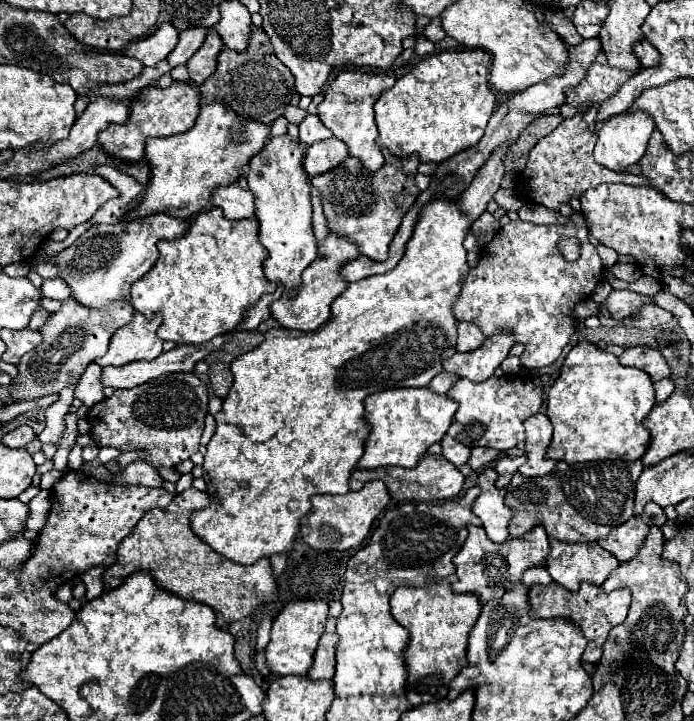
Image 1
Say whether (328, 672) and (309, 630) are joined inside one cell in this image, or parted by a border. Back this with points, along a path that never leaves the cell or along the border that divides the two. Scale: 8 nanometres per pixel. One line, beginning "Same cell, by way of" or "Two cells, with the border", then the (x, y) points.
Two cells, with the border (307, 675), (308, 670), (312, 667), (313, 664), (314, 654), (316, 653), (318, 642), (320, 641), (322, 634), (324, 634), (325, 632)

